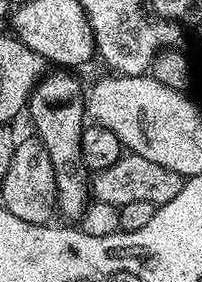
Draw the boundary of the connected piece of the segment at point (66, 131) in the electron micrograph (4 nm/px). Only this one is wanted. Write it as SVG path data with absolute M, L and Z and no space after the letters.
M52 71L41 77L40 82L32 88L26 106L27 116L32 116L35 136L50 151L50 163L54 163L54 183L56 184L56 208L59 216L79 219L90 200L90 173L84 168L82 159L82 131L86 124L86 93L71 77L68 71Z

